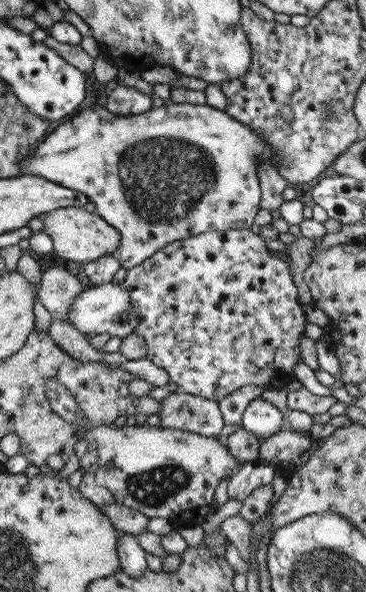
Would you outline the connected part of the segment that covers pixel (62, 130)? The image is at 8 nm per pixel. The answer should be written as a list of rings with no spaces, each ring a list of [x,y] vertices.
[[[92,103],[88,107],[83,107],[74,118],[62,125],[55,124],[48,135],[35,147],[30,156],[22,158],[21,175],[37,175],[48,179],[48,181],[60,184],[79,193],[83,193],[96,206],[95,214],[102,217],[111,227],[118,230],[121,235],[120,247],[116,251],[116,256],[121,261],[121,267],[130,269],[142,263],[145,259],[153,255],[163,247],[174,241],[186,239],[193,235],[208,233],[209,231],[244,230],[250,229],[254,225],[254,219],[258,213],[261,202],[261,187],[257,174],[257,165],[260,162],[268,162],[279,171],[279,165],[274,160],[274,154],[270,151],[270,146],[258,136],[250,126],[244,126],[242,122],[220,111],[214,107],[205,105],[195,105],[190,103],[164,104],[162,107],[151,108],[150,111],[142,115],[130,115],[130,117],[118,117],[110,115],[107,109]]]

